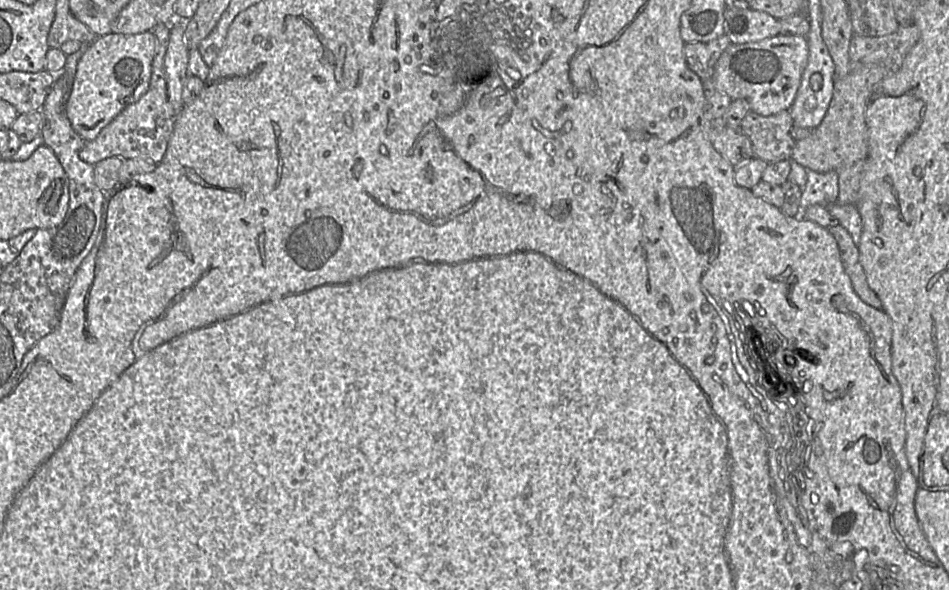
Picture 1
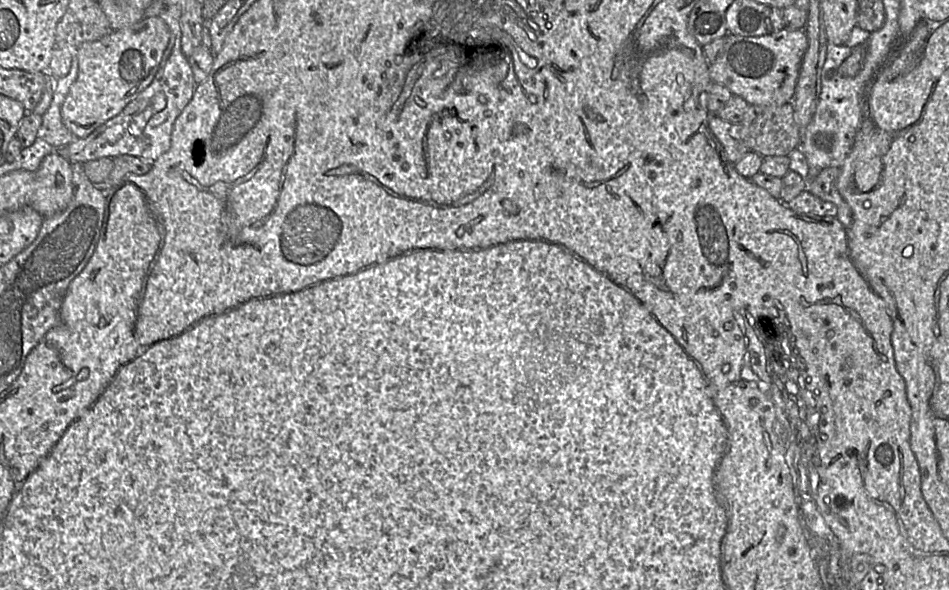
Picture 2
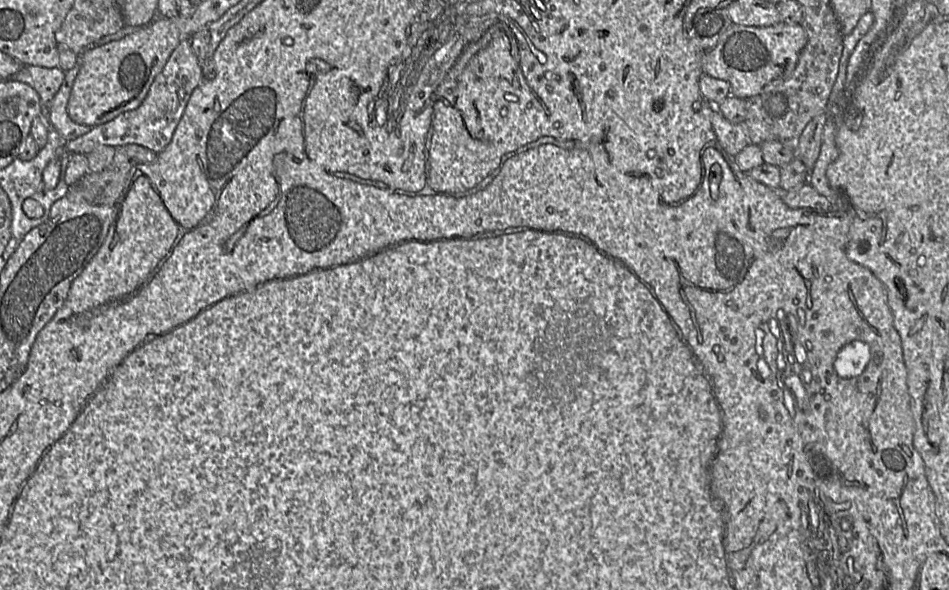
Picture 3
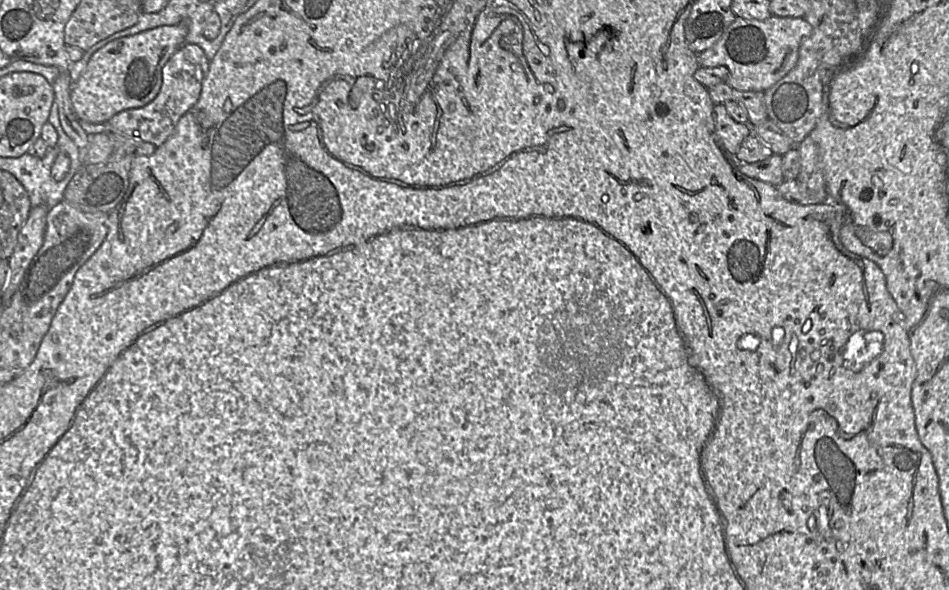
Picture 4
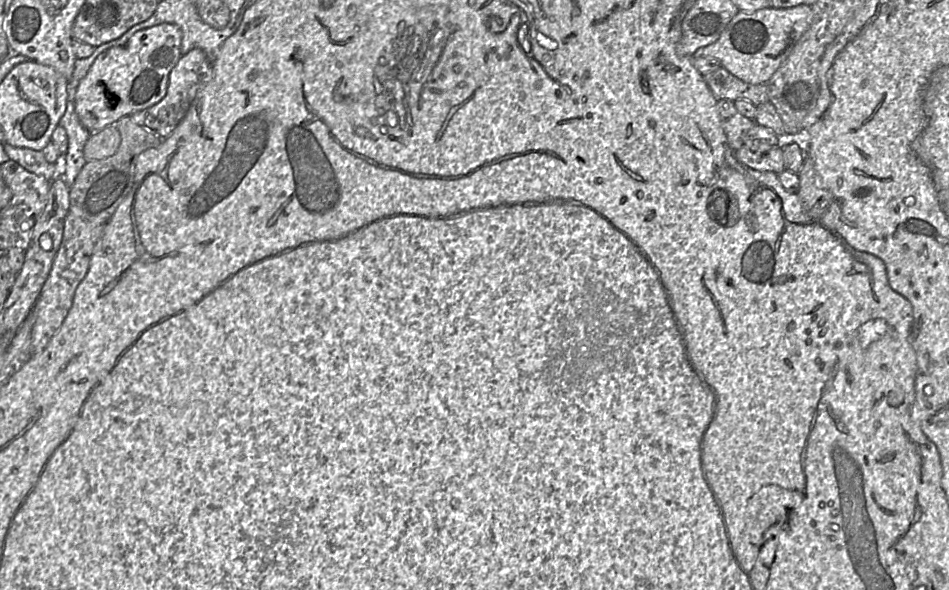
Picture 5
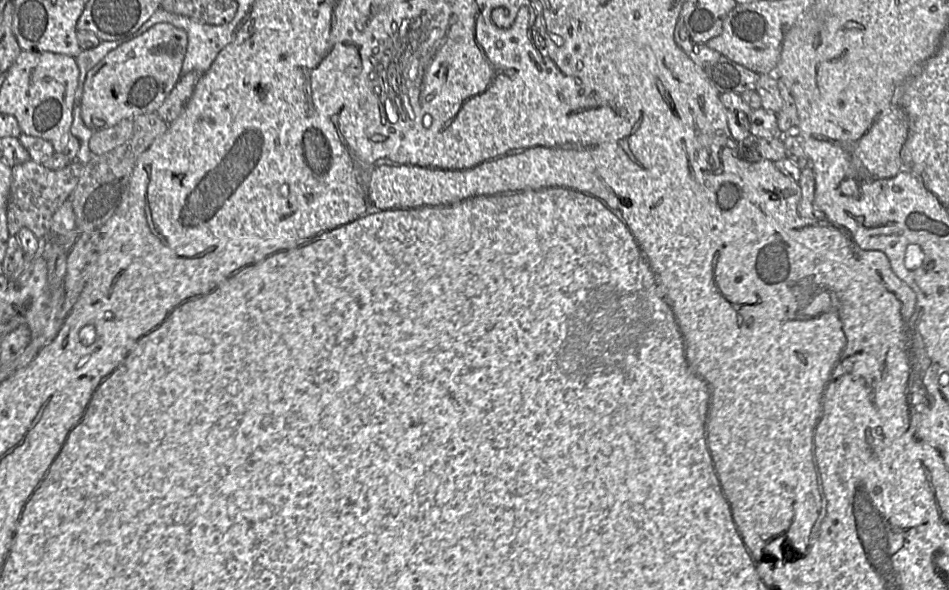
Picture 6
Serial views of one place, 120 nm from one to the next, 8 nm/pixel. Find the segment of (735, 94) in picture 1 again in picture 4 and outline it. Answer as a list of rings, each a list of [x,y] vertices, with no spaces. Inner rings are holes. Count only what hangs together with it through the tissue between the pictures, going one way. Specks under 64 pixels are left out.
[[[771,15],[765,20],[736,17],[712,47],[697,54],[698,63],[703,67],[726,67],[729,71],[727,84],[736,90],[764,92],[793,69],[797,63],[799,45],[811,33],[812,26],[804,17]]]

